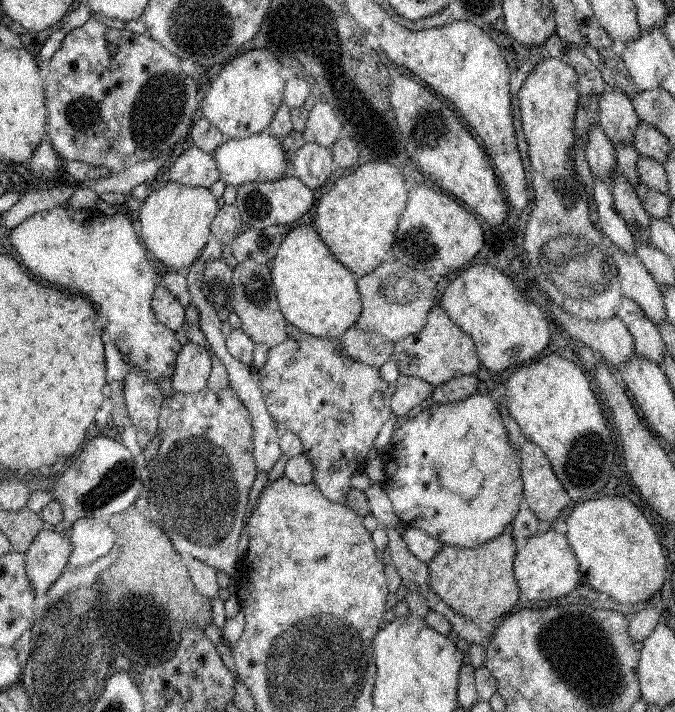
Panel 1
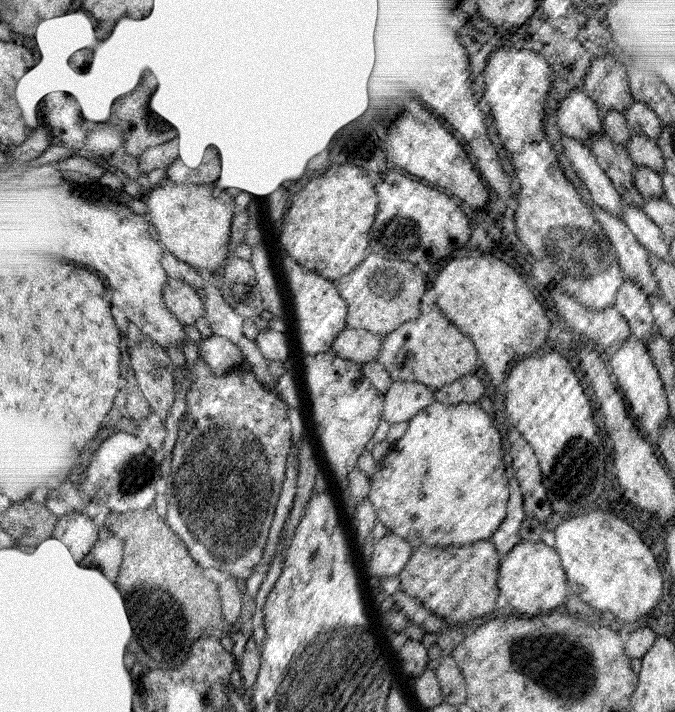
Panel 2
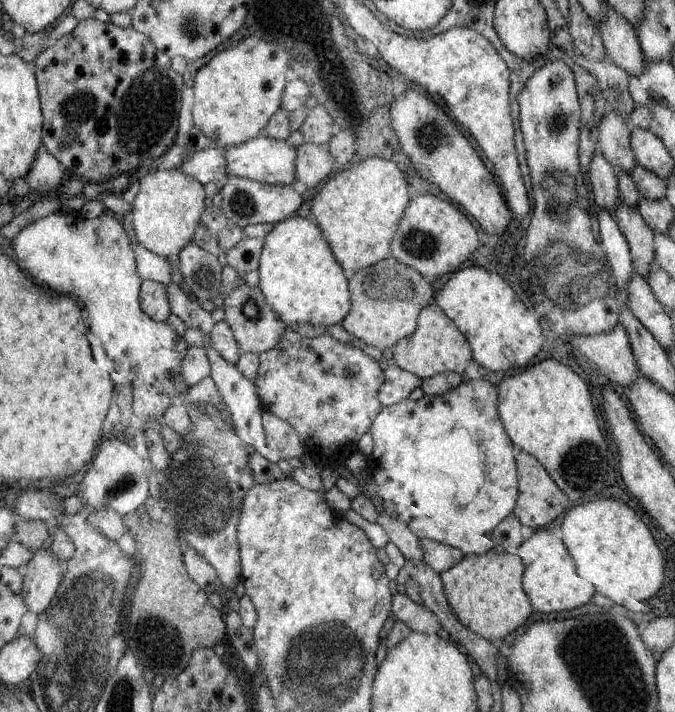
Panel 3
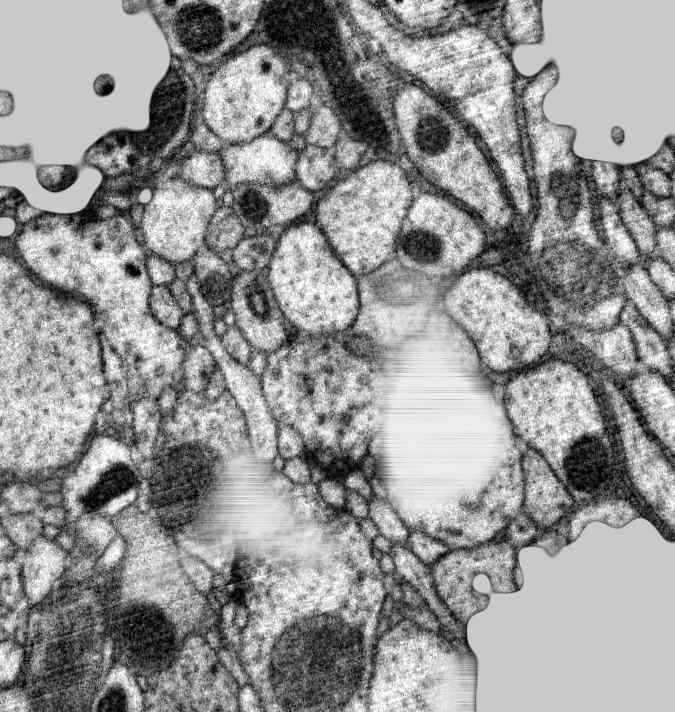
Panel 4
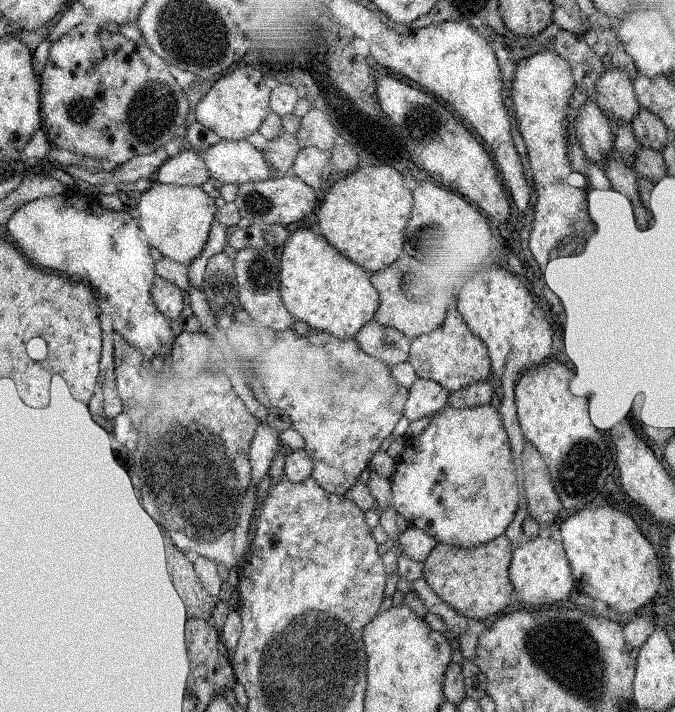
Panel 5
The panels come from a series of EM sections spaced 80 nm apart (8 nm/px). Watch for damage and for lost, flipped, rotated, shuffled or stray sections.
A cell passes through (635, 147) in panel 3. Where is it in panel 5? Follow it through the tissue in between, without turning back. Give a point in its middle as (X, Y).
(649, 131)

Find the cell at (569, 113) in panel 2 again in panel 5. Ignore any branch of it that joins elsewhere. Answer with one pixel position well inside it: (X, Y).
(596, 134)

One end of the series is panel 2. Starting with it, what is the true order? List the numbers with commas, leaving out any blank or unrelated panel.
2, 5, 1, 4, 3

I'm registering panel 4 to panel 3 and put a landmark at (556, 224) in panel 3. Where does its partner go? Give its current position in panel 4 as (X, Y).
(564, 228)

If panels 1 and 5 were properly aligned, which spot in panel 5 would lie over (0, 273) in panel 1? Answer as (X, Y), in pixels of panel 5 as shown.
(0, 260)

